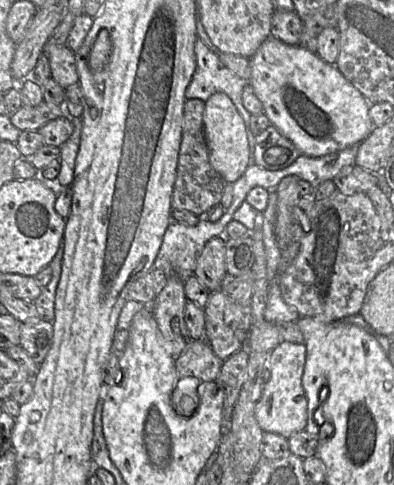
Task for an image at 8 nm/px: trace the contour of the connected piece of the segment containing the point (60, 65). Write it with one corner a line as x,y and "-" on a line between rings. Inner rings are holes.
49,40
44,47
44,53
49,60
51,77
60,87
66,89
78,83
75,54
67,45
57,45

